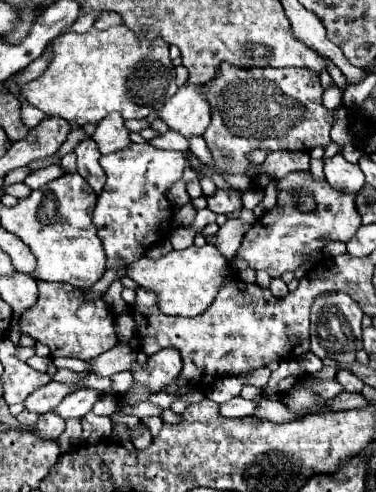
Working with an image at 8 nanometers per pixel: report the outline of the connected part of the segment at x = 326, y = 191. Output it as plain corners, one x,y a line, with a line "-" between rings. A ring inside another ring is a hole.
292,172
286,178
278,180
276,208
264,212
252,224
236,252
236,256
240,256
252,270
264,270
272,278
282,276
286,270
296,270
306,254
310,254
316,248
322,248
328,240
344,242
350,234
354,234
360,228
360,216
354,204
354,196
330,188
330,184
326,182
314,180
314,188
310,188
310,184
310,172
-
286,186
308,186
308,192
312,192
312,196
316,198
316,208
310,212
298,210

